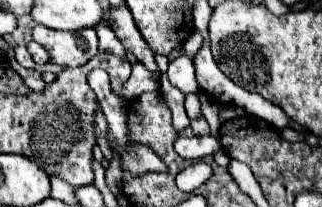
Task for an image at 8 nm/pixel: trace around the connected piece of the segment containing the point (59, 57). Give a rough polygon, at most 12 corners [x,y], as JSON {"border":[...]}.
{"border":[[34,26],[52,64],[82,66],[98,54],[94,28]]}

